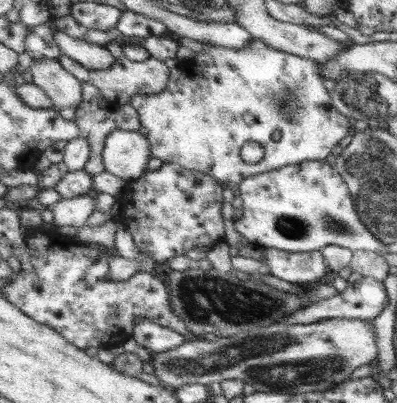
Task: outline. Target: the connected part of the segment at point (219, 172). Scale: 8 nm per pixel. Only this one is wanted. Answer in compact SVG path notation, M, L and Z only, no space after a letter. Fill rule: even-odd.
M253 38L249 42L249 46L245 46L242 50L228 48L226 46L213 46L210 51L203 55L198 55L198 58L200 64L194 61L179 61L178 65L171 69L171 79L168 81L166 90L162 90L155 95L140 93L134 95L130 100L131 105L135 106L139 112L141 126L148 130L147 137L151 144L152 158L159 158L164 163L181 164L184 168L208 173L223 184L234 182L236 185L239 185L245 178L270 172L280 167L284 168L288 165L300 164L307 161L326 161L326 158L332 155L334 146L343 145L355 134L356 128L353 121L347 116L344 116L344 113L341 113L334 106L334 102L331 99L331 92L324 86L324 76L321 75L321 63L318 60L276 50L258 38ZM250 141L259 142L264 147L264 158L258 164L248 164L242 158L242 148L244 148L246 142Z

